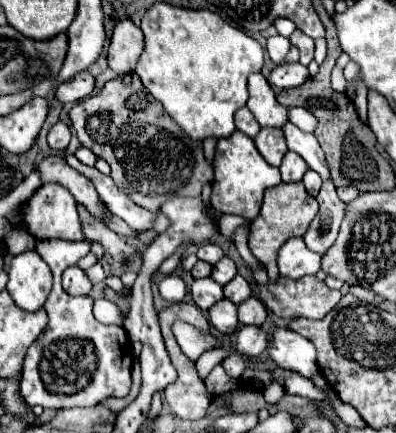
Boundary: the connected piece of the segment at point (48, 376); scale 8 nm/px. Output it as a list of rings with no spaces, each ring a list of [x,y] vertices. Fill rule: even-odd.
[[[38,239],[36,251],[50,265],[54,273],[54,287],[44,303],[48,313],[48,327],[42,335],[30,345],[24,369],[20,393],[24,401],[34,407],[90,407],[98,405],[106,397],[126,397],[132,385],[131,370],[134,358],[124,354],[120,339],[128,339],[126,331],[118,325],[102,325],[92,313],[92,297],[72,297],[62,289],[60,277],[64,269],[76,265],[90,251],[88,241],[72,243],[64,239]]]

